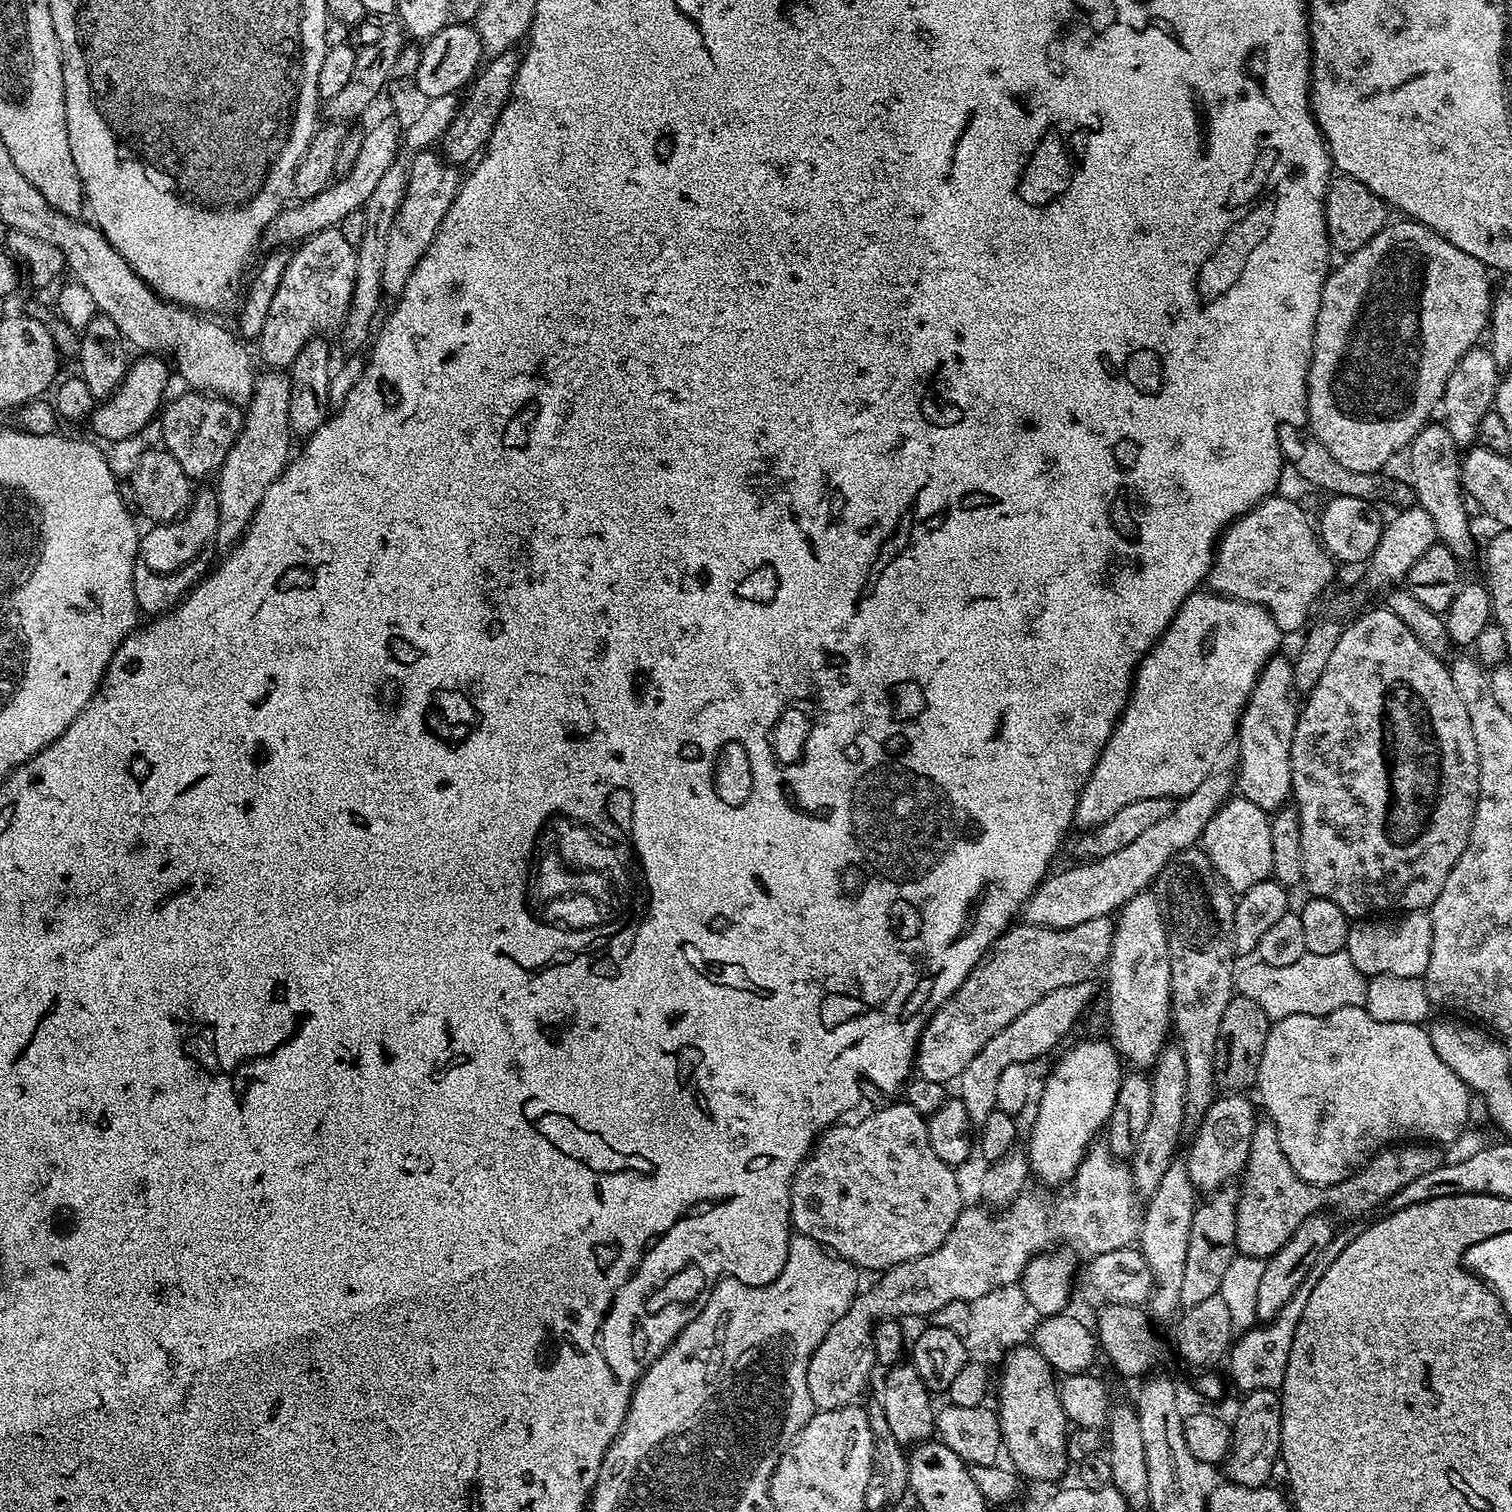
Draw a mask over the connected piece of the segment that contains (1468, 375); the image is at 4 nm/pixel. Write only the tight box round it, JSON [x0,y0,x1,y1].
[1442,346,1501,450]

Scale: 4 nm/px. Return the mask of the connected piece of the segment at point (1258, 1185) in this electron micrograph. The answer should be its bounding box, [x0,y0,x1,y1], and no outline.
[1236,1119,1441,1261]

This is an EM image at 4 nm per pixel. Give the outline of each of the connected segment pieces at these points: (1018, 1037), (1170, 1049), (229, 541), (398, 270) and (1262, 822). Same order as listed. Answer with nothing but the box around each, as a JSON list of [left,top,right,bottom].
[[958,980,1096,1125],[1130,1043,1186,1198],[214,371,294,550],[382,150,461,298],[1202,794,1274,893]]

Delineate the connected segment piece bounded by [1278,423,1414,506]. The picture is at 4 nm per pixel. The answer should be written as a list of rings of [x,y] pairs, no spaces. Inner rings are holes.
[[[1292,423],[1278,424],[1278,442],[1281,457],[1294,466],[1297,474],[1312,486],[1316,486],[1329,495],[1362,498],[1363,501],[1390,500],[1396,506],[1409,505],[1414,498],[1411,487],[1407,484],[1398,484],[1392,480],[1385,480],[1383,473],[1358,472],[1346,469],[1336,458],[1326,450],[1315,438],[1299,433],[1297,425]]]

